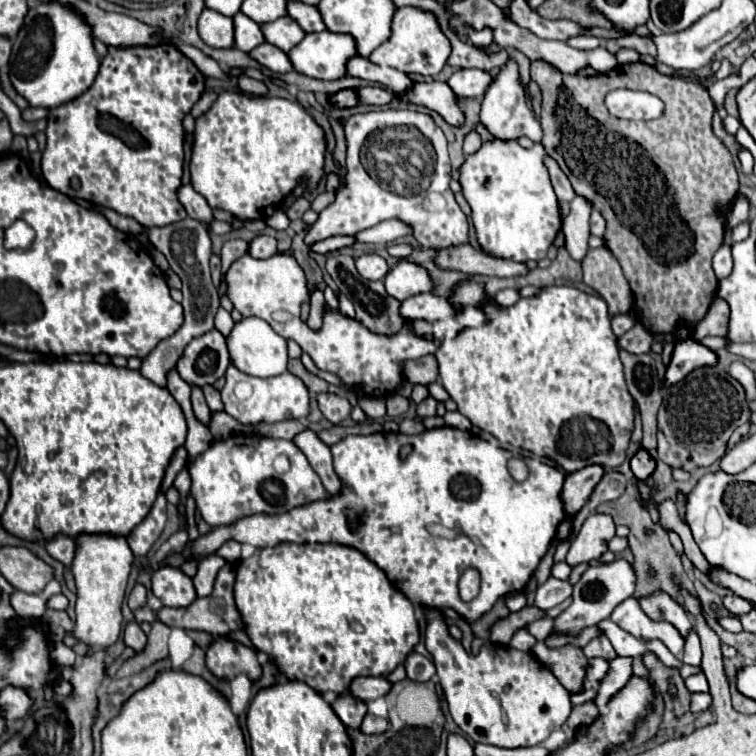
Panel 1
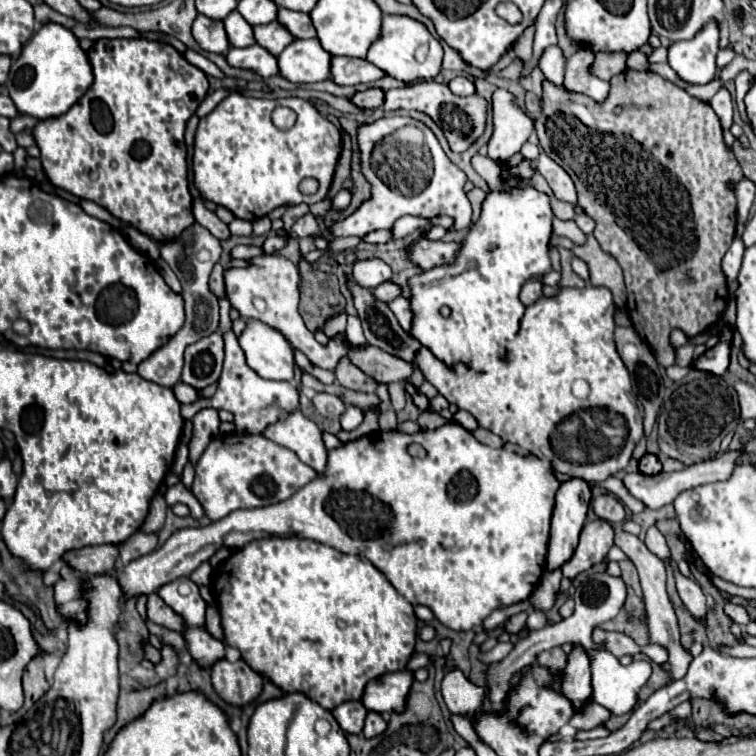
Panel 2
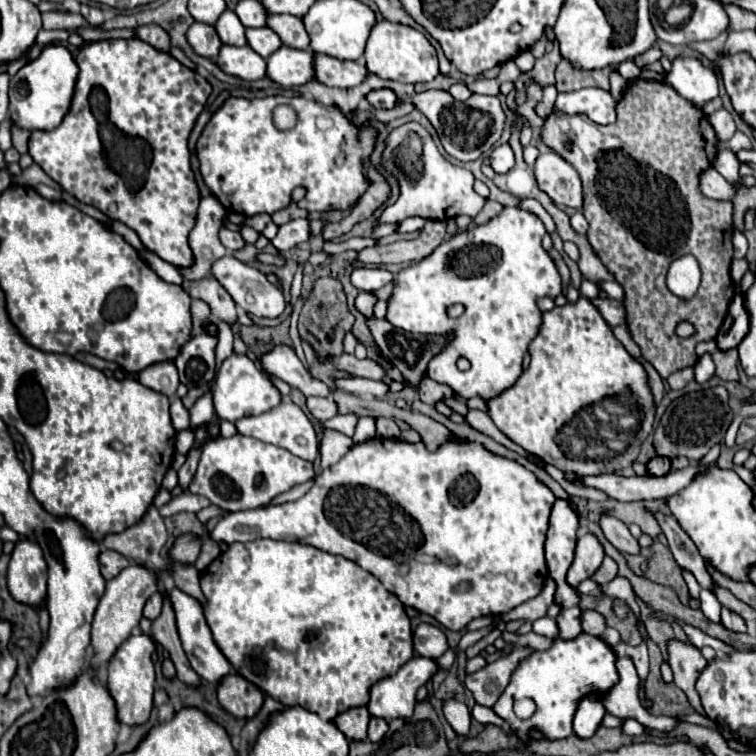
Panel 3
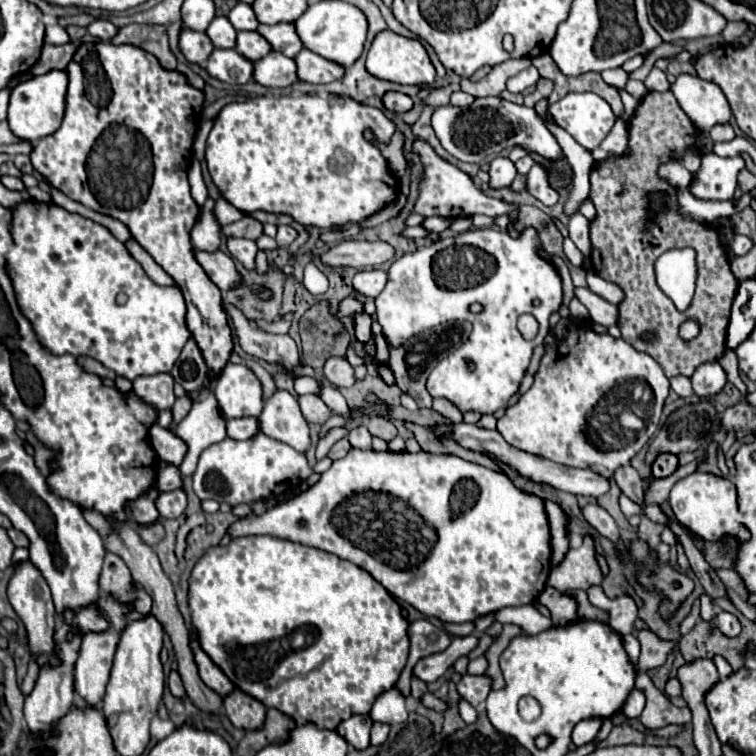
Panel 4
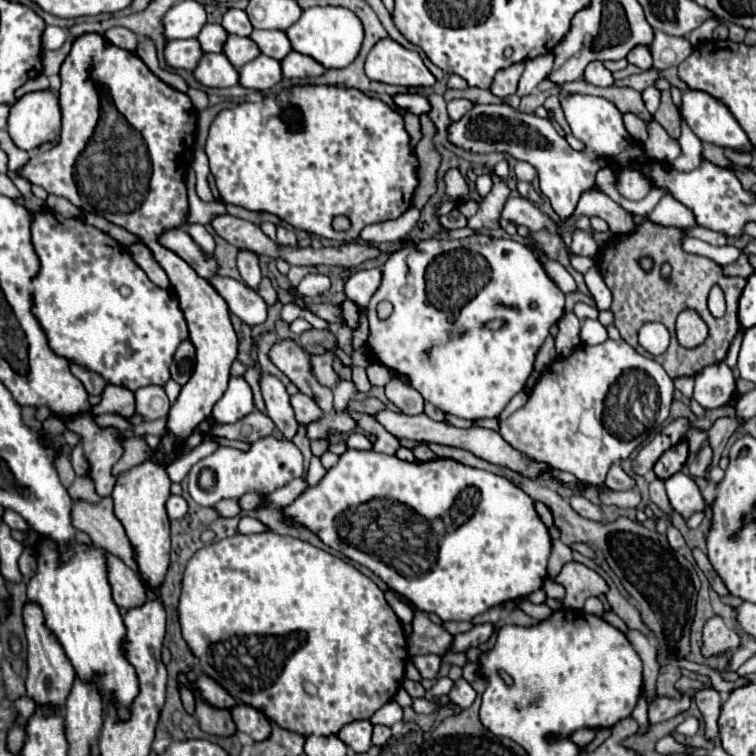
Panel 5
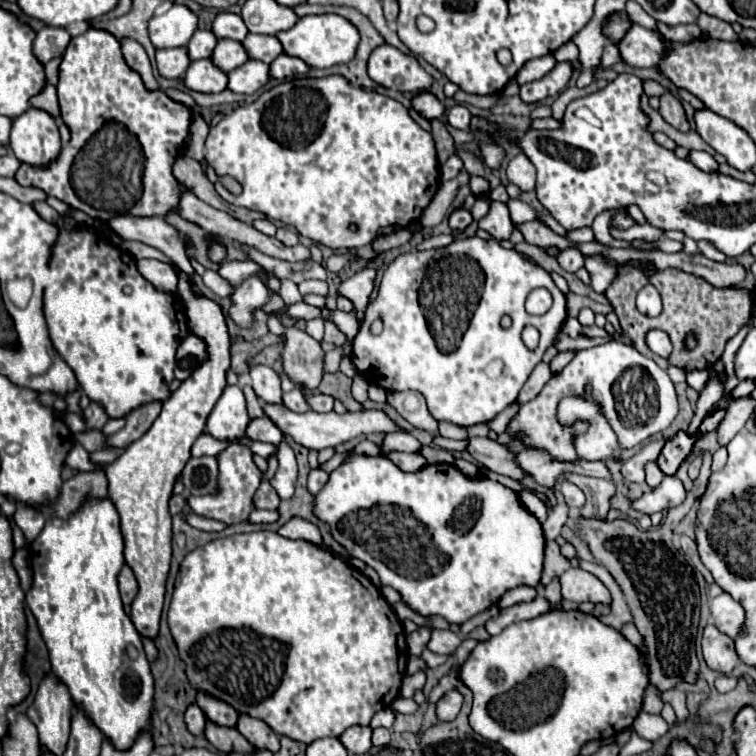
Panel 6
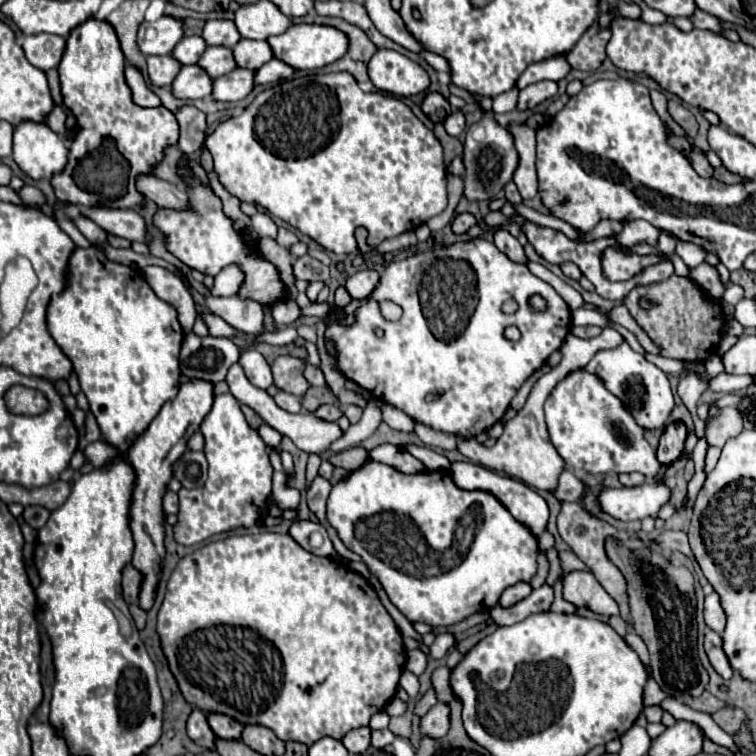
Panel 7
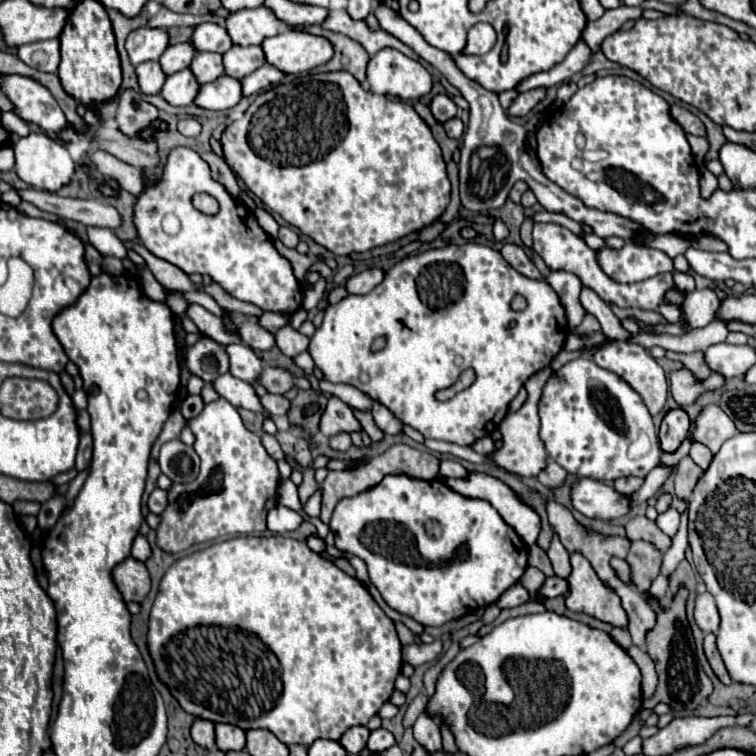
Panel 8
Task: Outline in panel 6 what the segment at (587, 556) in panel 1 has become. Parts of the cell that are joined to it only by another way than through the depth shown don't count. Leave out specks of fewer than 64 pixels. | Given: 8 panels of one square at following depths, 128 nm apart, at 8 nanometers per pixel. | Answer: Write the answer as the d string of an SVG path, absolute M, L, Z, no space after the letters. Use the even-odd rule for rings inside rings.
M570 568L560 576L562 596L572 602L592 602L592 604L610 604L608 588L590 572L582 568Z

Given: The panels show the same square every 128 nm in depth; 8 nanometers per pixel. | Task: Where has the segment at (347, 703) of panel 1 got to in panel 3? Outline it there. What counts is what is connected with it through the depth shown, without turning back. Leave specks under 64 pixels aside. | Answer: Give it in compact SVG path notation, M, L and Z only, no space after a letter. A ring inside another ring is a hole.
M362 706L362 708L350 708L344 714L336 716L334 724L346 734L348 740L356 740L358 742L358 740L366 740L368 720L370 720L370 714Z

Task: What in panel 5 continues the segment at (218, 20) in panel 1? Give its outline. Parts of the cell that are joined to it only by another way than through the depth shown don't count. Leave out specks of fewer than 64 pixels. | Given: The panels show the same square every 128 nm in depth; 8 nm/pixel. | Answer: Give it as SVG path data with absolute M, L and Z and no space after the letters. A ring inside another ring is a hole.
M174 40L168 42L164 48L164 60L174 70L194 70L198 64L198 58L202 58L202 50L198 50L198 40Z

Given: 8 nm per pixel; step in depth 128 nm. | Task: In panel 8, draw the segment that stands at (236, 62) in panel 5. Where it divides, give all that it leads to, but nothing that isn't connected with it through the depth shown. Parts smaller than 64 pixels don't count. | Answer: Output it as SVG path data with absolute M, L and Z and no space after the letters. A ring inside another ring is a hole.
M210 52L196 54L192 58L190 70L192 70L198 84L214 82L218 76L222 76L222 56L220 54L210 54Z

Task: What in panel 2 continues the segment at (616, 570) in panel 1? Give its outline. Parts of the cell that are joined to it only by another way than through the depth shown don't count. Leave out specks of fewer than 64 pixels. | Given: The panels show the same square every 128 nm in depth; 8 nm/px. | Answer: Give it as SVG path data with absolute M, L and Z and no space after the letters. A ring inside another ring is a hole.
M606 572L602 574L592 574L588 580L584 580L574 596L576 600L576 610L570 618L564 618L562 622L554 624L554 626L544 626L542 630L536 630L536 632L530 632L526 638L522 638L520 642L514 644L512 652L500 660L500 662L494 662L488 666L486 670L486 682L488 682L488 700L492 704L500 704L504 698L506 698L506 690L510 688L510 680L526 666L534 664L538 654L542 654L544 650L550 650L554 646L562 646L562 644L582 644L586 650L592 650L596 648L596 644L592 642L592 630L596 624L602 624L602 622L608 622L612 620L620 608L624 606L624 600L626 600L626 584L622 578L614 578Z

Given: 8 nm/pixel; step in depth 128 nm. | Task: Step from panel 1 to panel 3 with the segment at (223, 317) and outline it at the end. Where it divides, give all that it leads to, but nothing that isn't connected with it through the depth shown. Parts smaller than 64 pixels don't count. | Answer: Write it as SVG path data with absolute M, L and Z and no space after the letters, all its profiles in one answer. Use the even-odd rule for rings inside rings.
M232 354L222 362L220 372L218 372L218 382L214 386L214 408L218 410L218 416L222 420L240 420L246 416L256 416L262 414L282 400L280 392L270 384L270 380L254 366L254 362L248 356L236 356ZM180 398L170 400L170 420L172 420L172 428L176 432L180 432L188 426L188 410L182 406Z

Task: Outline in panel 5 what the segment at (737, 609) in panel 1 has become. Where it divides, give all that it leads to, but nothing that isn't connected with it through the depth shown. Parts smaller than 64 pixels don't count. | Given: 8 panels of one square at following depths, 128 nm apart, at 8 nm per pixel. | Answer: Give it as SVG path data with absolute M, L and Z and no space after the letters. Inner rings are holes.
M714 616L706 622L702 630L702 654L706 658L718 656L722 652L732 652L738 646L740 646L738 634L734 634L734 630L730 630L720 616Z

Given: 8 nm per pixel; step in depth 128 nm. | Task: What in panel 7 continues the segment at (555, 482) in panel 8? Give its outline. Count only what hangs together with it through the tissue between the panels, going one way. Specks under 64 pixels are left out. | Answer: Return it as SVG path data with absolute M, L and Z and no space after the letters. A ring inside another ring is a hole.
M564 470L558 478L558 486L552 494L560 502L576 502L582 496L582 482L570 470Z

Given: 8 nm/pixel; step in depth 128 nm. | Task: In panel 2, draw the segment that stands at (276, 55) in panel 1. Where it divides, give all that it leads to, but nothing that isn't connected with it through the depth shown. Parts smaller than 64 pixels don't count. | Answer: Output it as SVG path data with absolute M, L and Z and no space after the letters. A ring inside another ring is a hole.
M258 44L248 46L248 48L232 48L232 50L228 50L226 60L230 66L242 68L242 70L252 70L262 78L274 76L278 72L276 58L270 52L262 50L262 46L258 46Z

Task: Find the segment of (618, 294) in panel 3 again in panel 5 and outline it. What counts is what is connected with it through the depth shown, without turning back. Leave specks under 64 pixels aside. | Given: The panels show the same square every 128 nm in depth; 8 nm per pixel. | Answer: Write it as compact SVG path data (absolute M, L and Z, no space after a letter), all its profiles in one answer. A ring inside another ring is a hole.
M592 266L592 268L584 274L584 280L586 280L586 286L588 286L590 294L592 294L594 300L596 300L598 310L608 310L610 304L612 304L612 294L610 294L608 286L604 284L604 280L602 280L598 268Z

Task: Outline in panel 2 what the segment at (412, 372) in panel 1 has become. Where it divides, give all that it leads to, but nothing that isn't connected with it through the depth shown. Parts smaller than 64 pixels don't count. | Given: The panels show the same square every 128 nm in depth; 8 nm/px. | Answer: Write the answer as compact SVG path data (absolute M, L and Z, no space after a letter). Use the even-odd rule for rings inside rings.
M360 346L360 348L350 348L348 358L354 366L358 366L364 374L374 378L376 382L402 382L410 378L412 366L410 362L402 362L400 358L394 358L386 354L384 350L378 350L376 346Z

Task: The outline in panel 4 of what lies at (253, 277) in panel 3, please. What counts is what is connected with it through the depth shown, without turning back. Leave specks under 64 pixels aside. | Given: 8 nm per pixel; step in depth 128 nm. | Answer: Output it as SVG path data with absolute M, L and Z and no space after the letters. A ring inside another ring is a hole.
M194 250L194 256L198 260L198 264L204 268L204 272L208 274L208 278L222 290L230 290L238 280L238 272L236 266L232 262L232 258L220 250L216 252L202 252L202 250Z

